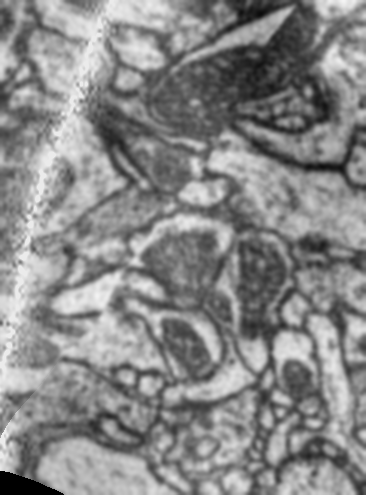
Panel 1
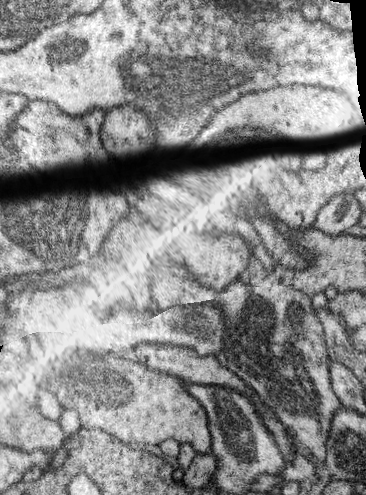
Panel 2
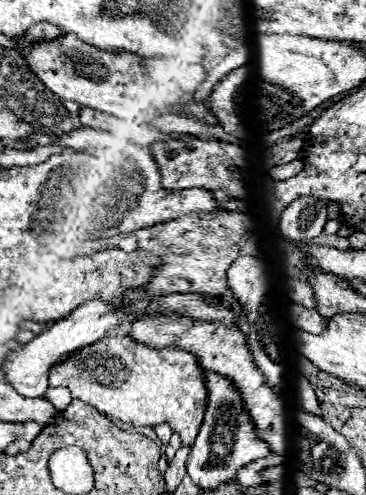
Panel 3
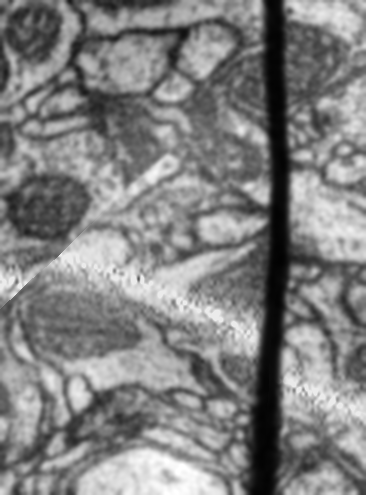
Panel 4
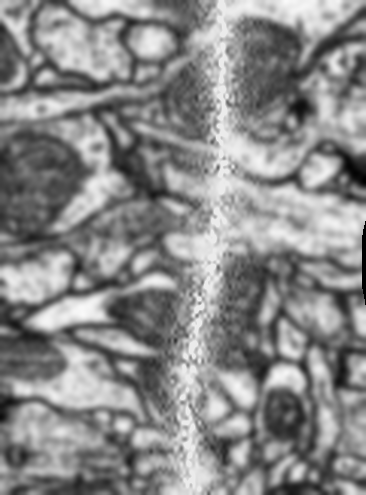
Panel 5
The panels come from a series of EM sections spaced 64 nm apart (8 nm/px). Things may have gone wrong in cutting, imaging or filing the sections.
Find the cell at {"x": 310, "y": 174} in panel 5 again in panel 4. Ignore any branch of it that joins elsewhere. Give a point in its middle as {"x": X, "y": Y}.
{"x": 350, "y": 171}

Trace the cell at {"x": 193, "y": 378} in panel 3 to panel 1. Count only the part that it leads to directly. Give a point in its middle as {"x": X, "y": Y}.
{"x": 32, "y": 361}

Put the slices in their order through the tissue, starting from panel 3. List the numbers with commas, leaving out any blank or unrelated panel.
3, 2, 5, 1, 4

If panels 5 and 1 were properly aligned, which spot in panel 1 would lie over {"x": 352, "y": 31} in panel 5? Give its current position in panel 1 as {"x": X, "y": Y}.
{"x": 362, "y": 7}

